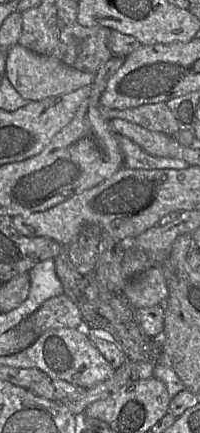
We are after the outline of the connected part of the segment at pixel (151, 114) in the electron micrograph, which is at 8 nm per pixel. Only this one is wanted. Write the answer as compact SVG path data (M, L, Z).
M165 102L145 104L123 110L99 105L98 110L107 121L115 118L124 119L150 131L161 132L170 137L175 137L180 131L176 118Z

